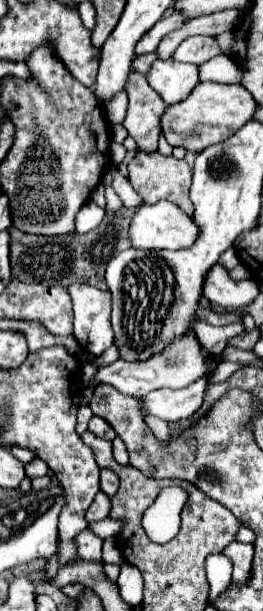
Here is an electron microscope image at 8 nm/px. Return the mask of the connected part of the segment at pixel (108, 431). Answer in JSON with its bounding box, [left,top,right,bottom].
[88,417,116,441]

